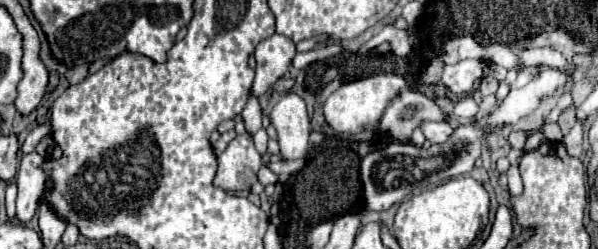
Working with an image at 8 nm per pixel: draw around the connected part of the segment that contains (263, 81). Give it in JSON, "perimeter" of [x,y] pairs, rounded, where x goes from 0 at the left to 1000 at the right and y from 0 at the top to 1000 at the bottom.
{"perimeter":[[[458,133],[455,149],[441,157],[428,189],[428,309],[421,333],[421,382],[438,390],[452,365],[452,349],[482,285],[488,237],[495,221],[495,181],[475,149]]]}

